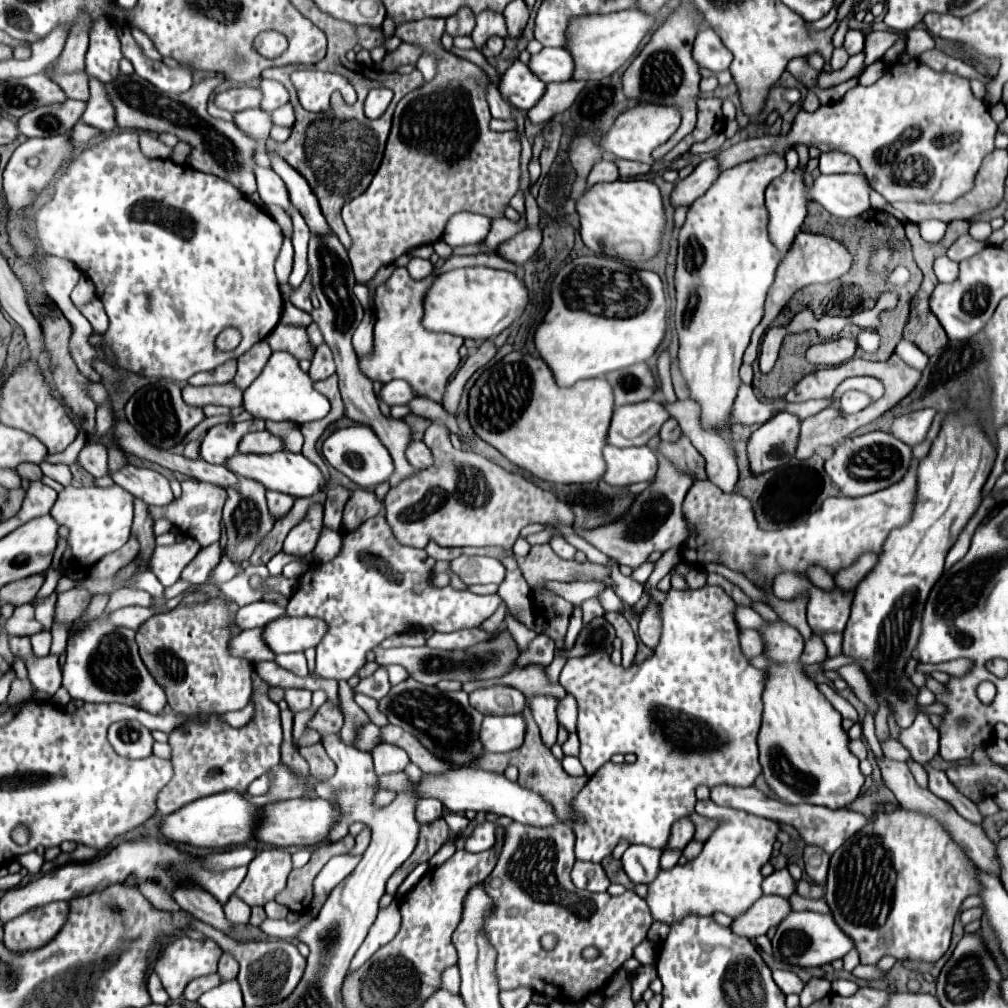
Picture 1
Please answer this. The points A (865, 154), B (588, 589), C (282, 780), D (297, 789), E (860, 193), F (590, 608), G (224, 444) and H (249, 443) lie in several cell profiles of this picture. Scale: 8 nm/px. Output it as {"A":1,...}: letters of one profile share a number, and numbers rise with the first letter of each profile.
{"A":1,"B":2,"C":3,"D":3,"E":4,"F":5,"G":6,"H":7}

